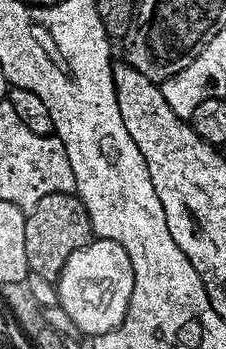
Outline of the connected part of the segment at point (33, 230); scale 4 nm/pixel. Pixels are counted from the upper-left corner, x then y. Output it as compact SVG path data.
M56 192L47 194L47 198L42 198L35 207L28 209L25 218L25 237L27 238L27 262L30 273L41 276L44 280L56 281L57 277L61 275L67 258L71 258L71 254L75 250L79 250L94 239L94 234L91 218L79 197L73 192Z

